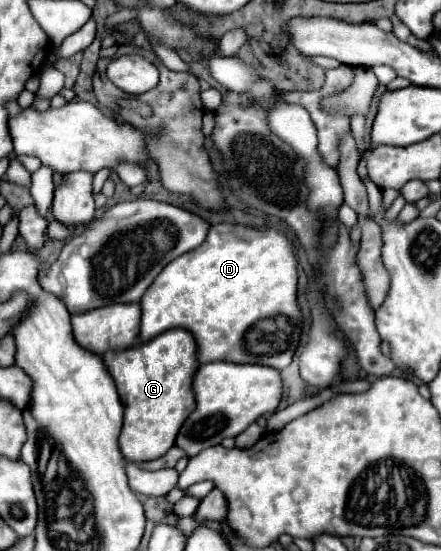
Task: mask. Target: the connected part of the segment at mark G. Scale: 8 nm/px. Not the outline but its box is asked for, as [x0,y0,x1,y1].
[102,329,200,463]

